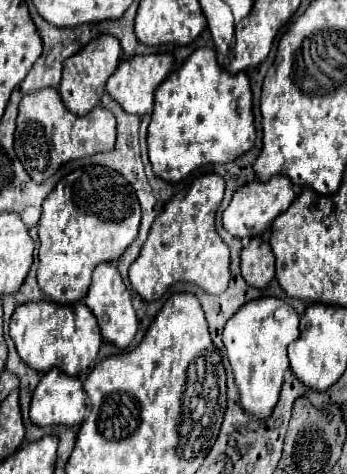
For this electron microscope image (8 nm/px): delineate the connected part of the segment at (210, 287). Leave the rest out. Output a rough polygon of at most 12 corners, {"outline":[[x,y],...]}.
{"outline":[[200,175],[156,217],[130,285],[156,301],[176,281],[226,291],[214,229],[224,179]]}

